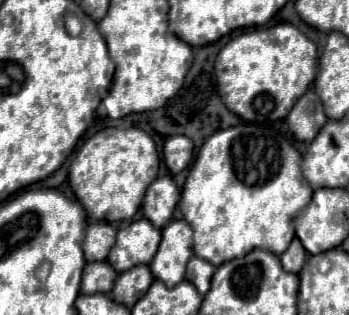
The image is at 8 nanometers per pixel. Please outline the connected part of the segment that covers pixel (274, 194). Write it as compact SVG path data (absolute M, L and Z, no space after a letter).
M239 123L235 127L215 131L209 139L205 139L187 175L183 195L179 201L183 219L193 229L195 255L203 257L205 261L211 261L215 267L225 261L245 257L255 247L281 255L295 237L293 219L311 201L313 195L313 189L307 185L307 181L303 181L299 163L299 151L281 133L265 125Z

